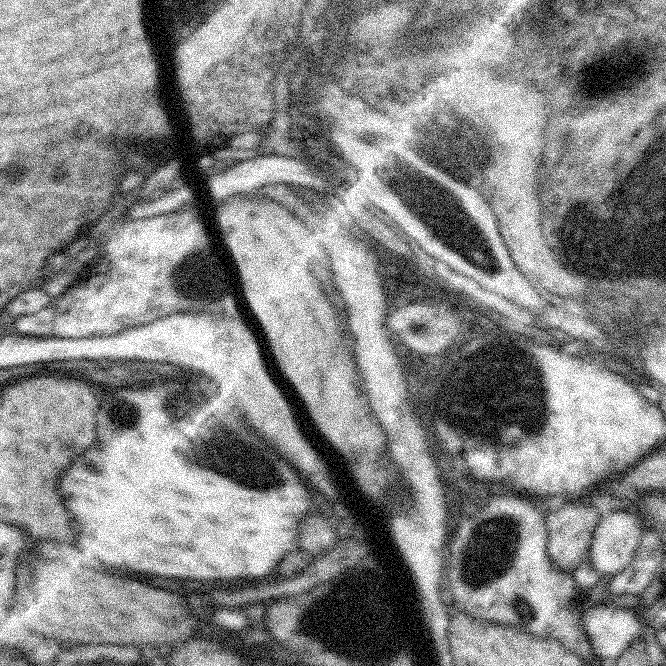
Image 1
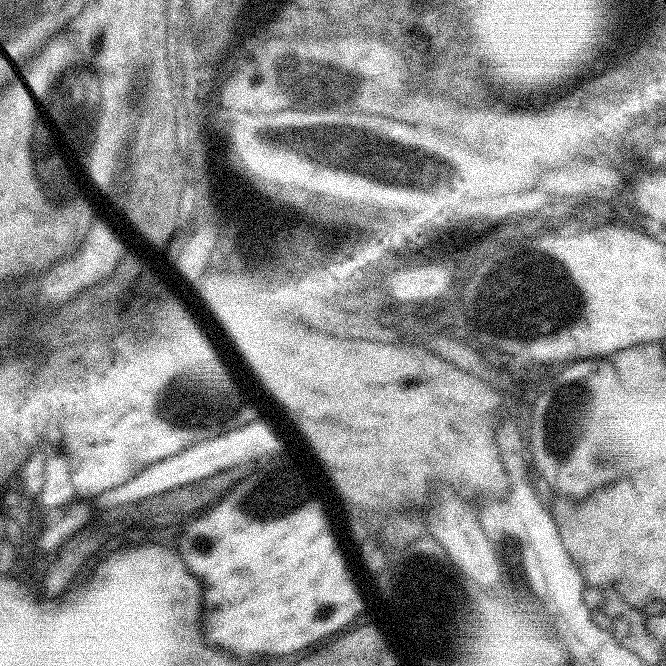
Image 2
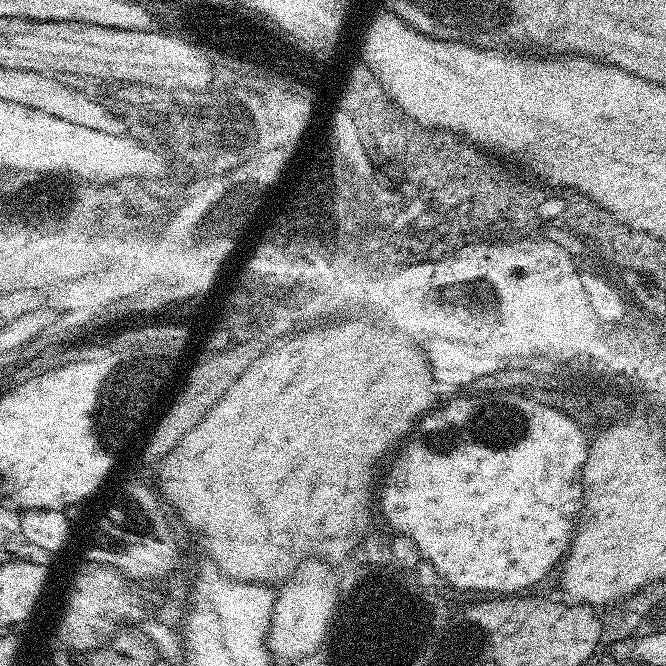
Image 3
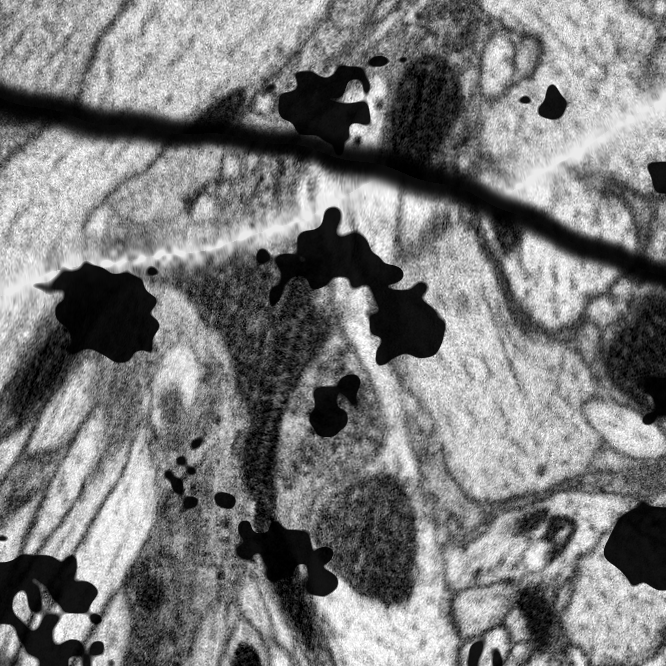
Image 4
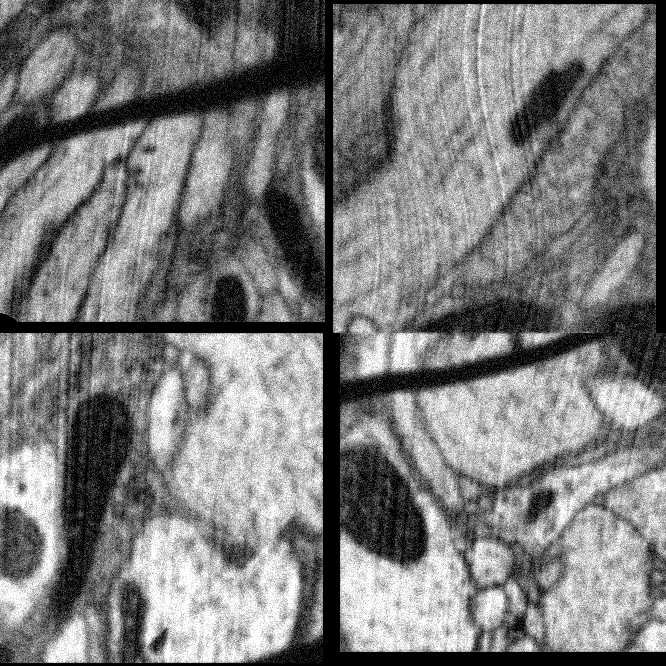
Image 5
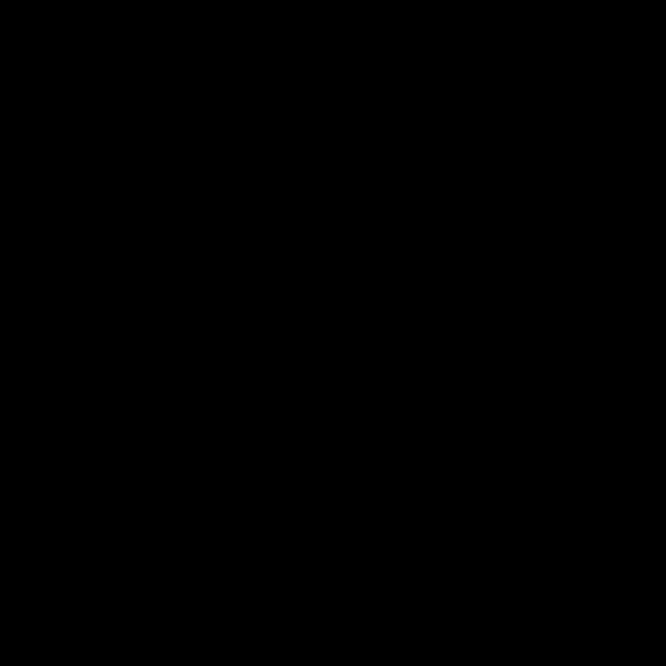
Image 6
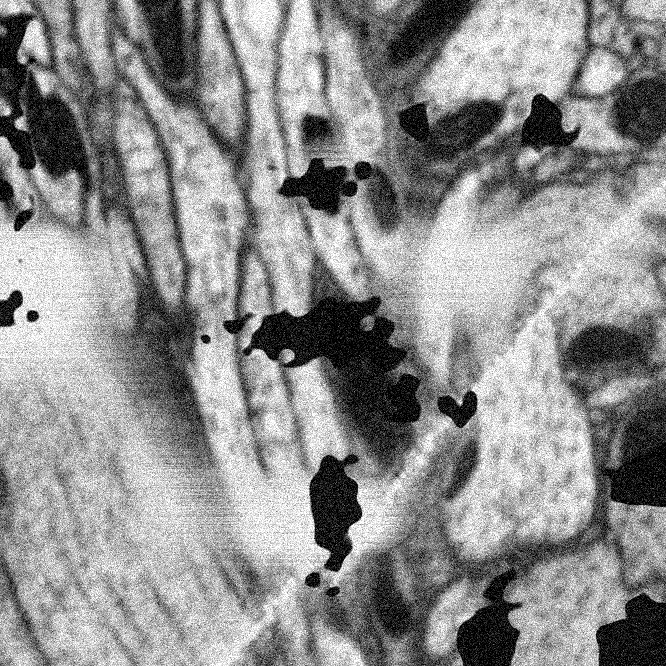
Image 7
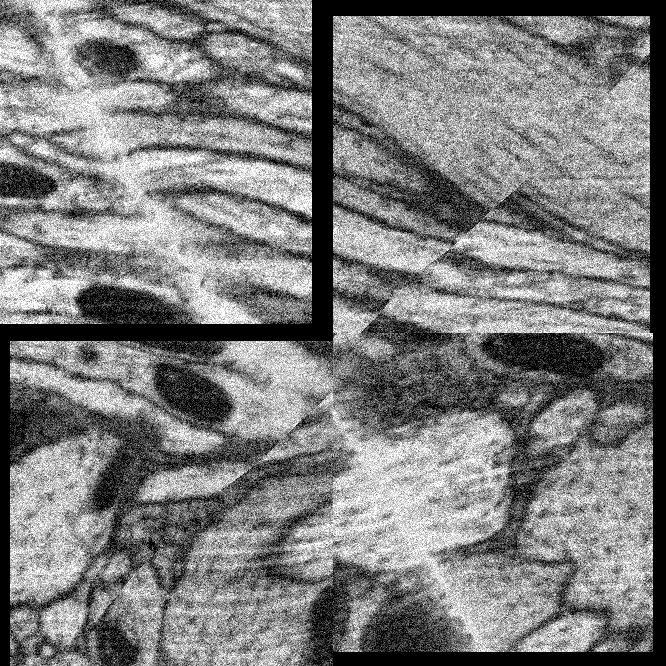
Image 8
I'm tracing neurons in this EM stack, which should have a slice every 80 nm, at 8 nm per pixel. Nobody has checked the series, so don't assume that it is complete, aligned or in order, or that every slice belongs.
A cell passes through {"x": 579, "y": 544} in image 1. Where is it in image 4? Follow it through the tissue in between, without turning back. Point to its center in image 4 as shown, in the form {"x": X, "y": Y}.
{"x": 482, "y": 608}

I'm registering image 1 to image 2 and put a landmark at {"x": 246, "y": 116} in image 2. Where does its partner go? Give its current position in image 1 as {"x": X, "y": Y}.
{"x": 372, "y": 118}

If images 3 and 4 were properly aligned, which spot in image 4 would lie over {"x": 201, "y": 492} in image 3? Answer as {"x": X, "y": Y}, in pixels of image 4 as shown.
{"x": 506, "y": 462}

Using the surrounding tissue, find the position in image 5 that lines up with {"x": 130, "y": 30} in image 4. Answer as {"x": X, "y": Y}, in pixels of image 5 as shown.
{"x": 448, "y": 18}

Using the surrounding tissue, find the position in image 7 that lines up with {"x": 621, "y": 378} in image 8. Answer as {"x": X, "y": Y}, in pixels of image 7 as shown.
{"x": 425, "y": 662}

